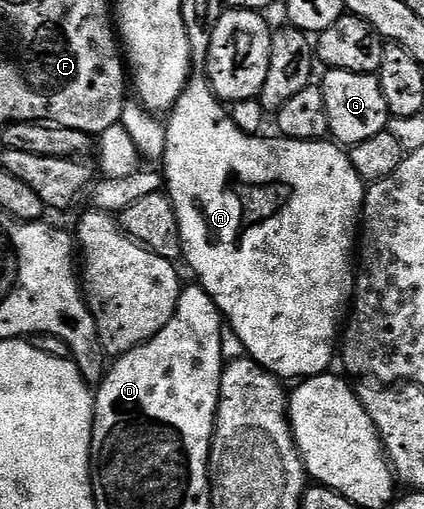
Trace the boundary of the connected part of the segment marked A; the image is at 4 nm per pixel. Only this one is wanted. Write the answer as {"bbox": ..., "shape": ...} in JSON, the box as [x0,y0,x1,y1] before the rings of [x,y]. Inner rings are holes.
{"bbox":[160,75,367,379],"shape":[[[194,75],[186,83],[186,90],[180,95],[180,99],[176,99],[174,108],[169,110],[168,118],[164,128],[166,130],[166,154],[162,156],[160,162],[161,168],[164,170],[164,189],[170,198],[172,207],[176,211],[176,219],[180,227],[180,239],[182,240],[182,257],[184,261],[190,264],[190,269],[195,273],[197,284],[202,286],[204,291],[208,291],[208,295],[216,303],[216,307],[221,311],[225,324],[234,328],[234,333],[238,336],[238,341],[243,345],[245,352],[250,360],[261,365],[263,369],[274,374],[279,379],[287,379],[286,377],[294,377],[293,379],[305,379],[307,377],[318,377],[320,374],[327,372],[331,368],[330,364],[336,361],[336,346],[340,341],[340,330],[343,328],[344,322],[348,316],[348,310],[352,304],[354,295],[354,279],[356,276],[356,242],[360,237],[360,218],[362,215],[362,204],[366,201],[367,182],[363,181],[360,175],[356,175],[356,167],[352,167],[350,162],[350,154],[343,146],[335,143],[330,139],[319,139],[317,141],[297,141],[291,137],[281,135],[273,135],[274,137],[266,137],[267,135],[255,135],[253,133],[245,133],[240,131],[240,127],[236,127],[236,123],[230,118],[227,106],[219,101],[218,96],[210,89],[210,83],[205,76]]]}

